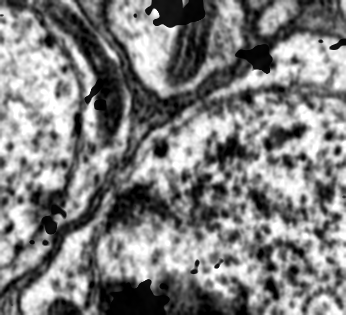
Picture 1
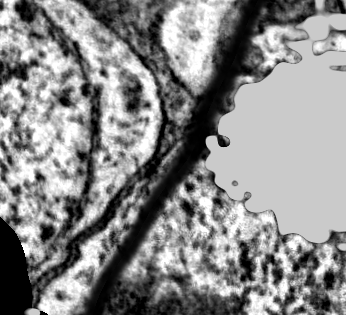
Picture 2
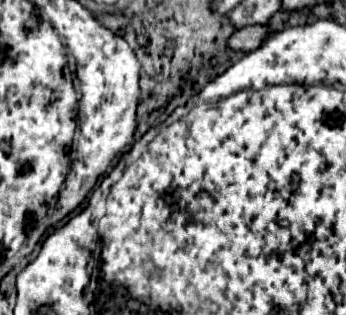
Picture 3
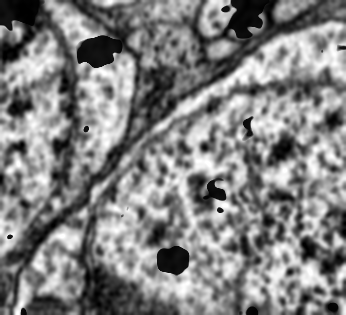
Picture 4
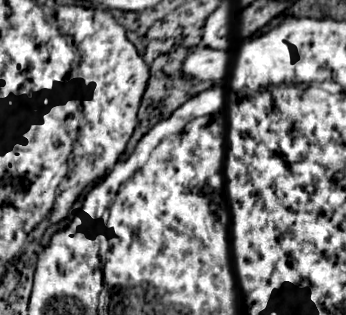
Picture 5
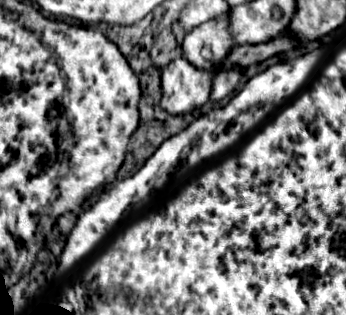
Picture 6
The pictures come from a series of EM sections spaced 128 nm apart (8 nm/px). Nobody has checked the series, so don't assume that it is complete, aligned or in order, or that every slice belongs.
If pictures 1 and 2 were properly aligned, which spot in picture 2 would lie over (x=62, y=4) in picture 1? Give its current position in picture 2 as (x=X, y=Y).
(x=72, y=10)

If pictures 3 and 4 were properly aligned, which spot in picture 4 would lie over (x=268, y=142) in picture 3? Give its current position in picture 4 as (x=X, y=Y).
(x=268, y=142)

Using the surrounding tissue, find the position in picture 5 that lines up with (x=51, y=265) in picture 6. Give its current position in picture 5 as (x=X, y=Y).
(x=45, y=247)

